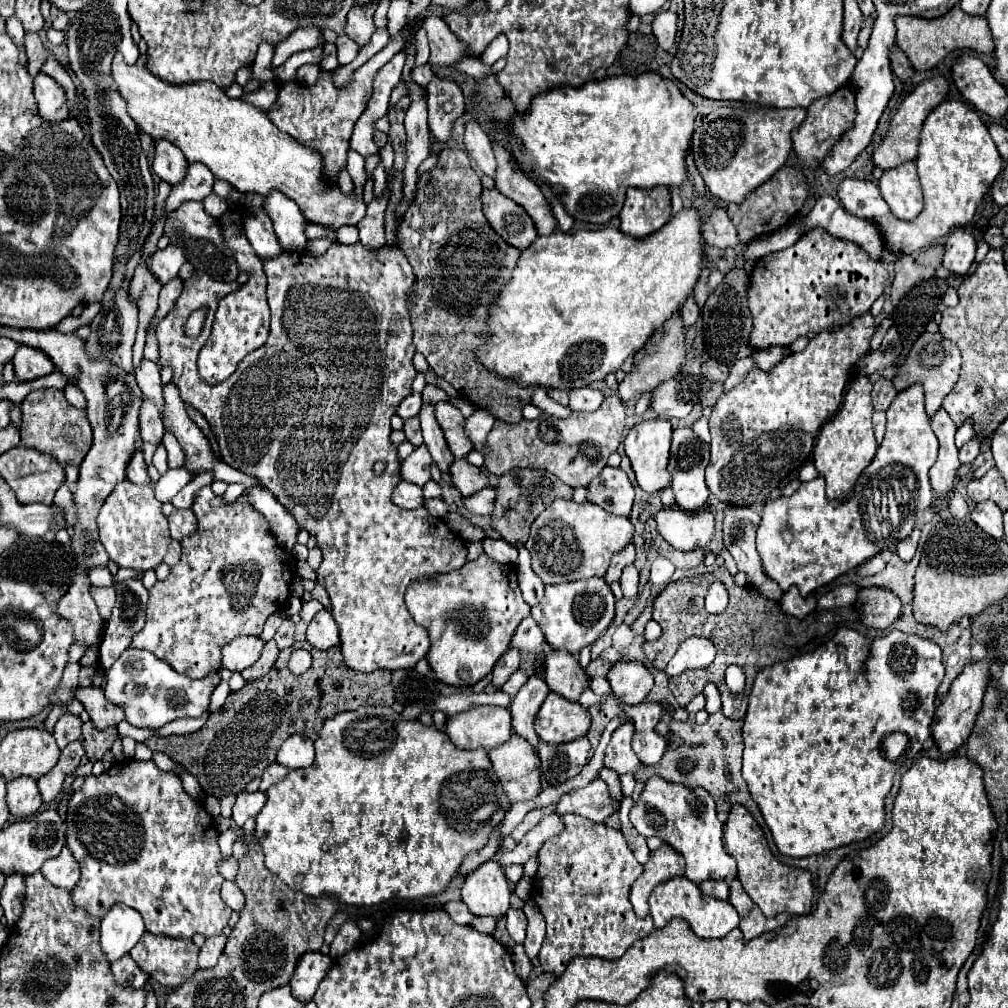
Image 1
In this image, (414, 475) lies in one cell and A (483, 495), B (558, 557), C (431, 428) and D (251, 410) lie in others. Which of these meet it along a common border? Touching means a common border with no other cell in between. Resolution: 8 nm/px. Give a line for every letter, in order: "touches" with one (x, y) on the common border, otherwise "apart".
A: apart
B: apart
C: touches (428, 451)
D: touches (399, 471)

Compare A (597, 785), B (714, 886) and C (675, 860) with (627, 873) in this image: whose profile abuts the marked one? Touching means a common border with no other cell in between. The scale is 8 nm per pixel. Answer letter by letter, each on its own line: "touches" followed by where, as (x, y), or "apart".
A: touches (583, 816)
B: apart
C: touches (630, 900)

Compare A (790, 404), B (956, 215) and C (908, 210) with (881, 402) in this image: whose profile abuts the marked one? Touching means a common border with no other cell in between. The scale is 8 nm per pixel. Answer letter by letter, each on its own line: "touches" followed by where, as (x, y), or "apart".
A: apart
B: apart
C: apart

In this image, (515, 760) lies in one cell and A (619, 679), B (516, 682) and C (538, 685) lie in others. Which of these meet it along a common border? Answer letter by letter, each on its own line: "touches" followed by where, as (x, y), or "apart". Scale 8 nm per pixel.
A: apart
B: apart
C: touches (524, 739)

